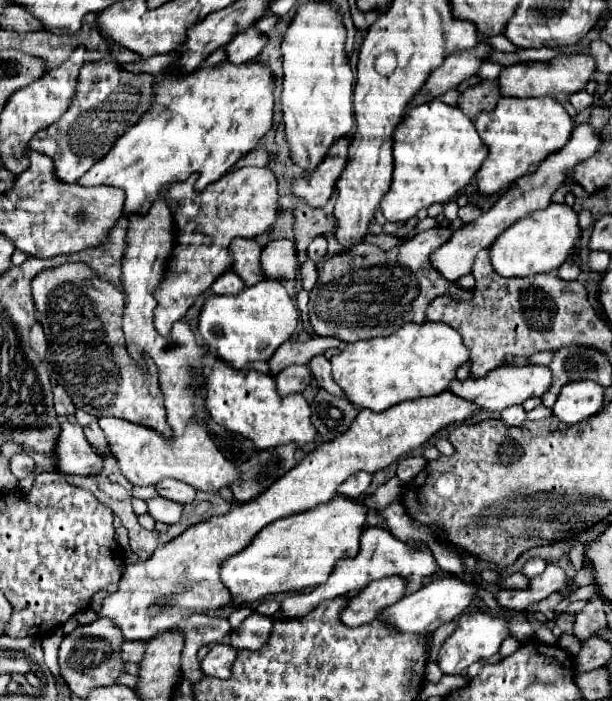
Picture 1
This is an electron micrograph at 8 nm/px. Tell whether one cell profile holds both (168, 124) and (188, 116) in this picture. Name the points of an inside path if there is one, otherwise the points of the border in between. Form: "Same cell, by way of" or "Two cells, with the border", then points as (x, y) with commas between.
Same cell, by way of (175, 131), (192, 131)

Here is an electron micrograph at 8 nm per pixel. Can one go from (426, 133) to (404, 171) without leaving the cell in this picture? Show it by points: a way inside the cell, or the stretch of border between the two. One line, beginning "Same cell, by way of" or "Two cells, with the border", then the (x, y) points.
Same cell, by way of (425, 177), (411, 176)

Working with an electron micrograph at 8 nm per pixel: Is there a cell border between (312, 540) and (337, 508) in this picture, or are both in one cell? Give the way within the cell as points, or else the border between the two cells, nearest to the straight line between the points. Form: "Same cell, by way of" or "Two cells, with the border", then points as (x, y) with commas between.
Same cell, by way of (317, 539), (318, 526)

